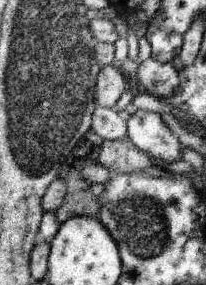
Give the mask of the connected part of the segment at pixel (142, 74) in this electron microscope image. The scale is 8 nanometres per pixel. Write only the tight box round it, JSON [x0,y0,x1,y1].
[136,57,180,99]

